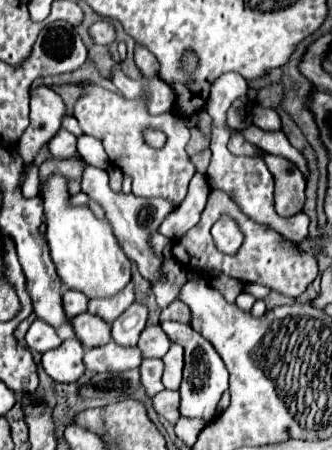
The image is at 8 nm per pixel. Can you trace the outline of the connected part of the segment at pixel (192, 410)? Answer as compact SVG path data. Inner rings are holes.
M173 320L161 322L163 332L171 338L171 342L177 342L185 350L185 368L183 368L183 380L179 386L181 394L181 416L183 418L201 418L203 422L211 422L217 414L217 404L221 400L221 394L229 388L229 374L221 360L221 356L215 352L213 344L205 340L201 334L197 334L189 324L179 324Z

